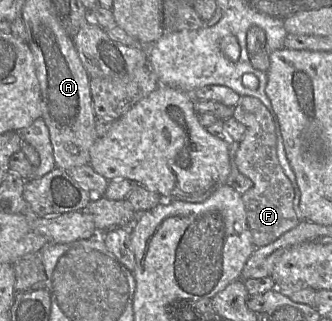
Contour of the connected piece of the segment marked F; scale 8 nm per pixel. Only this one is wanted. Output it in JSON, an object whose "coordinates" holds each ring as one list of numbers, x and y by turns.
{"coordinates":[[241,96,232,117,245,126,245,134,239,142,235,163,239,172,252,181,252,187,243,194,242,200,253,244,259,248,295,228,300,220,293,209,292,184,278,161,277,138,269,111,259,99]]}

